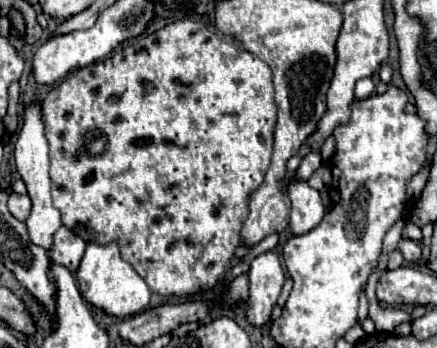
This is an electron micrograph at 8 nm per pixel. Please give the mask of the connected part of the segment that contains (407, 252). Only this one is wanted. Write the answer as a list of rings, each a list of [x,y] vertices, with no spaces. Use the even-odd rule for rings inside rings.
[[[401,238],[395,248],[401,250],[403,258],[409,260],[409,262],[417,262],[419,256],[421,256],[421,246],[417,242],[413,242],[413,240],[407,240],[407,238]]]

